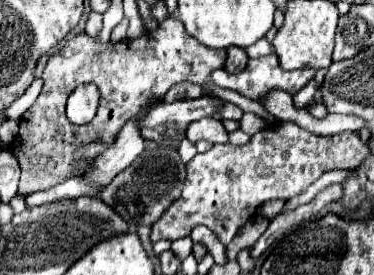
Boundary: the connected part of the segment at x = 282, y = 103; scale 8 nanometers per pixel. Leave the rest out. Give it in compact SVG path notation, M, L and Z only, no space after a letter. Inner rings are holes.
M271 94L269 100L263 102L265 108L275 114L279 120L291 120L291 96L289 94Z

